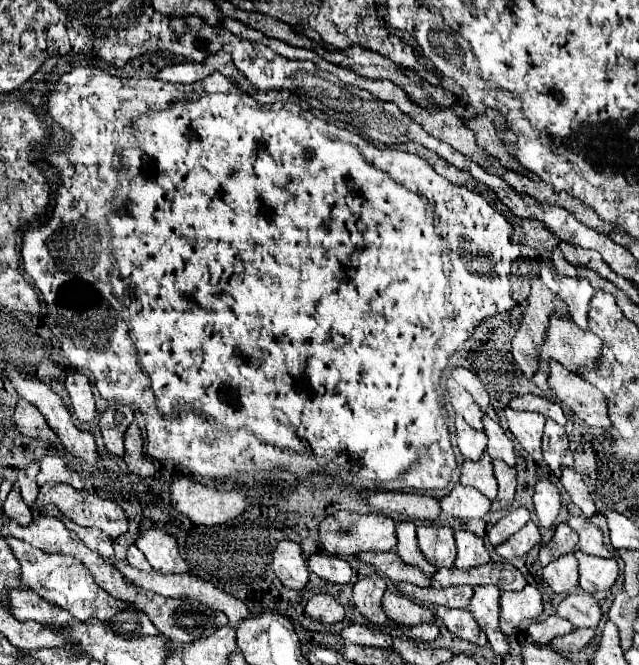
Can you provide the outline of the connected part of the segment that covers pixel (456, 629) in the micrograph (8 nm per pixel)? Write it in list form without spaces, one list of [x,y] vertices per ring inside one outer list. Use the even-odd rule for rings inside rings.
[[[439,606],[436,609],[436,617],[442,619],[442,623],[460,639],[466,639],[470,643],[476,643],[480,647],[488,645],[486,633],[476,623],[474,615],[466,609],[452,609],[452,607]]]

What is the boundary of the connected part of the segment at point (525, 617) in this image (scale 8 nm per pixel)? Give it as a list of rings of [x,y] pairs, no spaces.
[[[528,585],[524,591],[518,593],[502,593],[502,615],[500,615],[500,627],[506,635],[516,635],[518,625],[524,621],[534,621],[542,615],[542,597],[540,591],[534,585]]]

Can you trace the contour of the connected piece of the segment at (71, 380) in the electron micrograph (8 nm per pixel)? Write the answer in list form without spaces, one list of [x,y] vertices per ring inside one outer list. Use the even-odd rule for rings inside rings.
[[[70,373],[66,377],[66,391],[70,395],[74,415],[80,421],[92,421],[96,417],[96,403],[94,403],[90,379],[82,373]]]

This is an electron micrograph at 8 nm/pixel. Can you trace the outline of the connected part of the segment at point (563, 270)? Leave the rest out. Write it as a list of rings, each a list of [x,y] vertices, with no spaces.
[[[555,249],[552,254],[554,268],[561,275],[573,277],[576,275],[576,267],[570,265],[563,257],[560,249]]]

